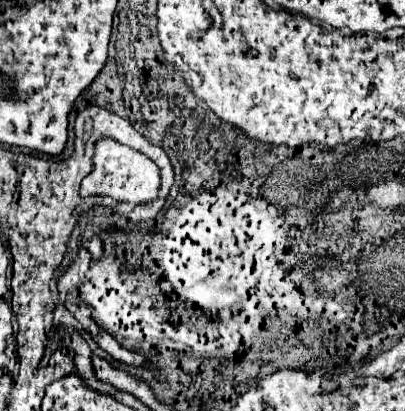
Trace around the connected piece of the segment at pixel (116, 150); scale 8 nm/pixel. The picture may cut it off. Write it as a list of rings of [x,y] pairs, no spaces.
[[[99,139],[95,147],[95,167],[81,183],[81,195],[109,195],[117,201],[145,203],[157,197],[159,191],[159,171],[151,159],[143,153],[117,143],[115,139]]]

